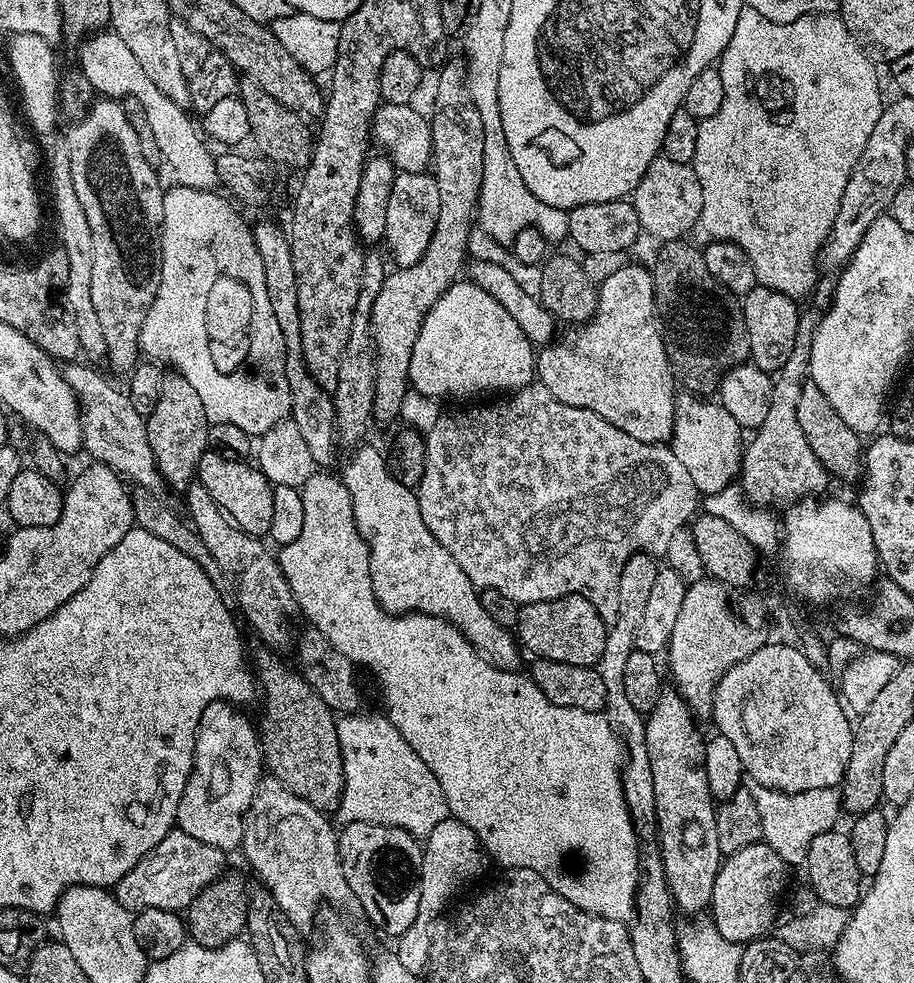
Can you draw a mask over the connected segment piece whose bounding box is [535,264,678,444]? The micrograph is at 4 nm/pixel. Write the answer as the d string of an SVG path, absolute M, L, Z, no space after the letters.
M624 264L621 268L614 269L604 281L599 281L598 288L601 293L616 292L616 341L612 344L613 349L608 348L607 342L600 337L600 328L596 322L573 327L568 330L572 332L566 333L560 341L557 339L539 349L535 379L543 388L550 390L550 394L554 394L558 402L590 410L598 414L598 418L630 434L630 438L638 438L638 442L664 444L672 439L678 384L666 358L664 334L656 311L653 279L653 273L648 273L642 265Z

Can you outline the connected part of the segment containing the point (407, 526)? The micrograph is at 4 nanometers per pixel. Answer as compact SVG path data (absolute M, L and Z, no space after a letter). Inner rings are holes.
M380 452L354 453L344 468L342 479L352 499L354 522L358 528L358 534L362 536L368 547L370 582L374 586L374 598L378 600L380 607L385 612L393 614L420 612L424 616L437 616L443 620L449 620L472 643L472 647L495 668L519 669L521 649L518 647L517 637L509 629L496 624L493 618L483 610L476 585L470 582L470 578L466 578L462 566L458 566L458 562L450 558L450 554L441 546L438 538L430 534L426 522L422 522L422 510L418 506L415 491L393 475L386 456L384 460Z

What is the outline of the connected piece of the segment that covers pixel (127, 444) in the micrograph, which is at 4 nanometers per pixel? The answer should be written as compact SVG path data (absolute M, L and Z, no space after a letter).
M68 362L63 365L64 380L72 387L80 404L83 451L92 455L97 464L105 464L119 472L125 481L148 492L159 493L165 487L158 466L154 462L154 450L150 450L150 438L145 417L130 406L127 395L120 392L100 372L95 372L87 363Z

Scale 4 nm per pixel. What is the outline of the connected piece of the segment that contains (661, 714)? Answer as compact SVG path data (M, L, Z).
M675 690L661 691L658 702L654 706L654 710L647 713L644 729L646 730L646 754L650 758L650 774L654 778L654 810L656 811L656 831L658 833L658 847L660 849L660 860L664 864L664 873L666 874L666 882L668 883L668 889L672 895L673 905L677 909L680 908L684 912L696 912L692 914L700 914L700 912L711 905L711 895L714 894L714 880L715 876L719 872L719 868L722 863L722 853L718 846L718 822L716 821L716 809L718 807L717 801L714 799L710 782L707 781L707 764L705 756L705 737L702 738L696 733L697 721L692 715L692 709L688 707L688 704L683 700L679 692Z

